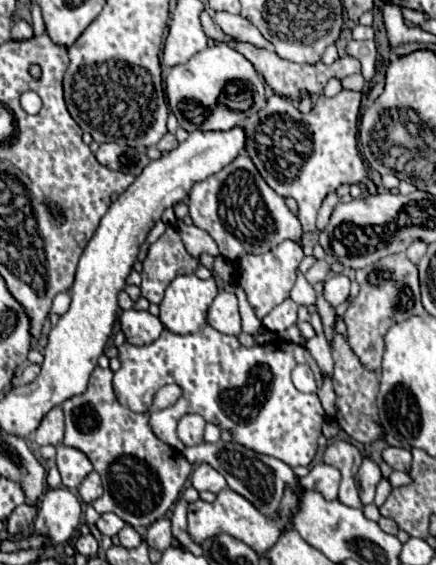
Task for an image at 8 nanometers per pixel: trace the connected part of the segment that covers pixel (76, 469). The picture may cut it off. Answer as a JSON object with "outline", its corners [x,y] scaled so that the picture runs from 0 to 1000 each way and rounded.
{"outline":[[[142,784],[128,788],[128,802],[133,802],[128,823],[142,841],[142,855],[156,865],[174,865],[188,855],[188,848],[211,834],[211,819],[183,795],[170,795]]]}

